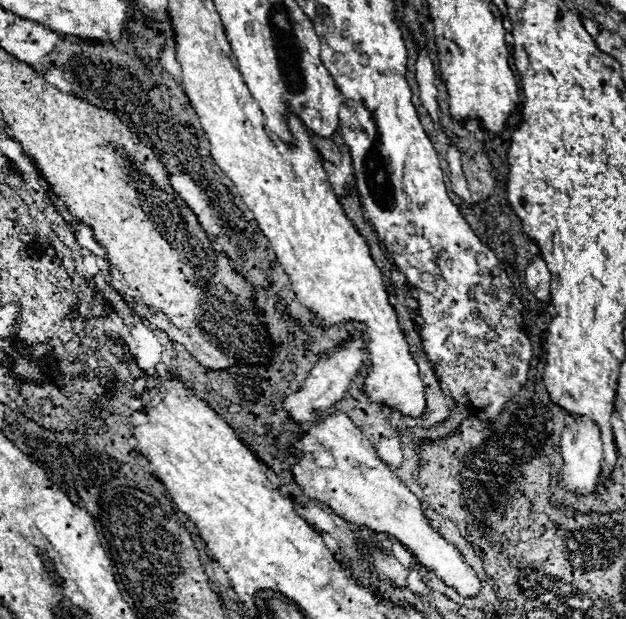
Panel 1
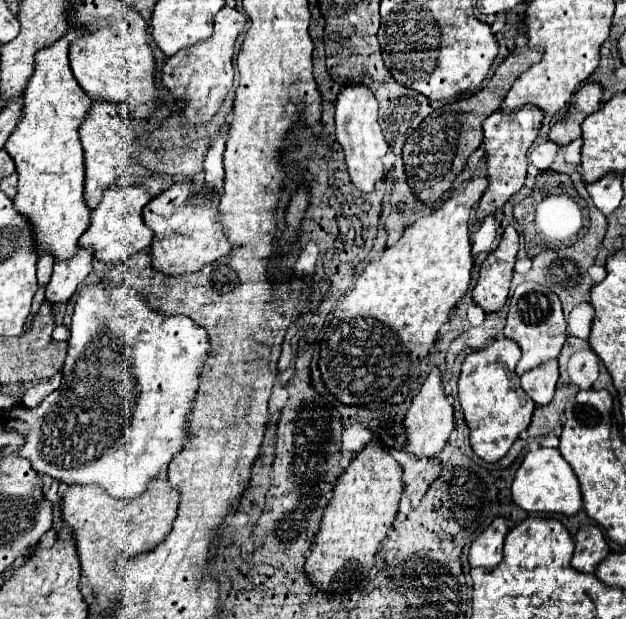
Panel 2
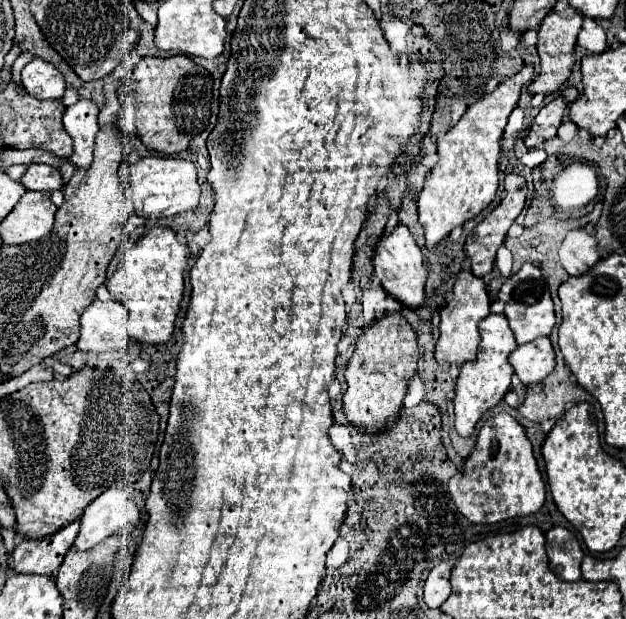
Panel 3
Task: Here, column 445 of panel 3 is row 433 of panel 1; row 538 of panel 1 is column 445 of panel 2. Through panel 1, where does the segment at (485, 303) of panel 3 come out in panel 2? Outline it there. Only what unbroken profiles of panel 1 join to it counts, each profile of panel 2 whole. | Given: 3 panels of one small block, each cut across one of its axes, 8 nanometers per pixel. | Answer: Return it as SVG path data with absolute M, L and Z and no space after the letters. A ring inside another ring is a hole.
M432 368L422 390L414 396L402 424L406 430L404 450L418 456L418 458L436 458L442 452L442 448L448 444L450 432L454 428L454 410L452 410L452 398L448 398L444 394L444 386L442 386L442 378L440 378L438 368Z

